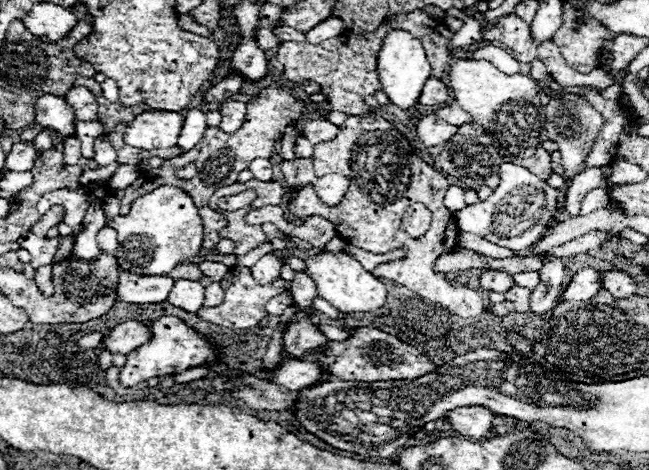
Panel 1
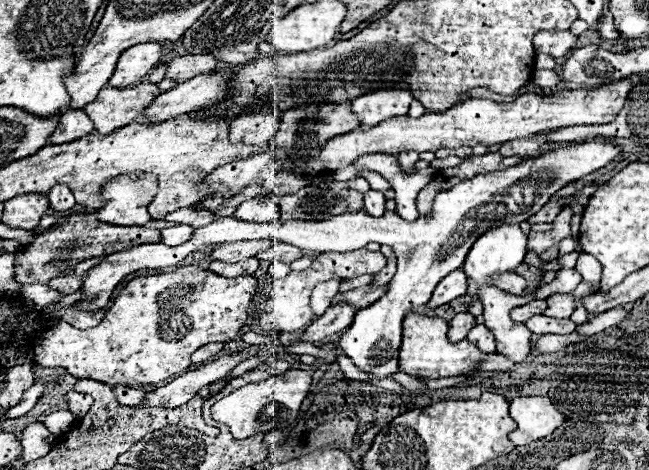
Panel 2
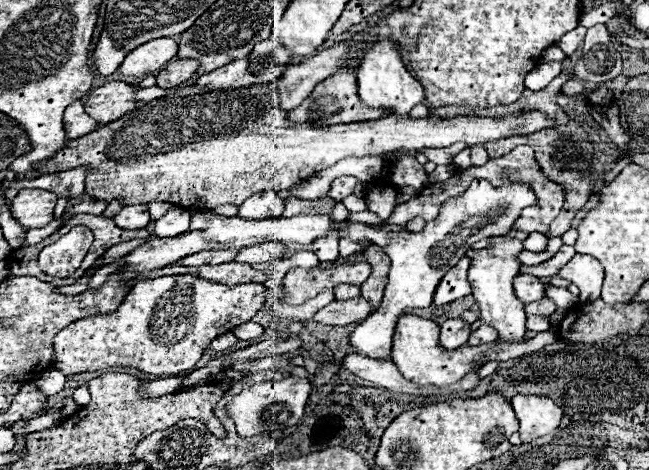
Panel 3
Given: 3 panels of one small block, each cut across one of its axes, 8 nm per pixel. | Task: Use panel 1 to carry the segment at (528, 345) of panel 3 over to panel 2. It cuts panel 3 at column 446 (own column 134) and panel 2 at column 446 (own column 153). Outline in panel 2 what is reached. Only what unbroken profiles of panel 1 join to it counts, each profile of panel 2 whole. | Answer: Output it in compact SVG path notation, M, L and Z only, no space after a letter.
M406 314L402 320L402 346L398 364L400 370L418 376L418 378L446 378L446 376L460 376L470 370L478 370L480 362L486 358L486 352L476 350L476 346L468 340L460 340L452 344L448 340L448 322L444 318L430 318L420 314Z

